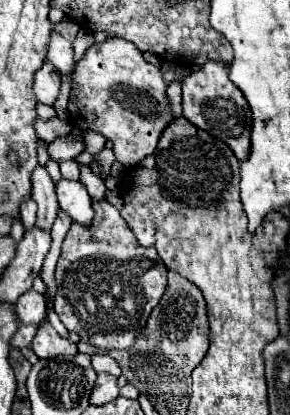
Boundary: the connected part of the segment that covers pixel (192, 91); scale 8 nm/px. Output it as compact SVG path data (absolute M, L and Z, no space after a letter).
M207 61L199 71L191 73L183 81L183 117L195 127L211 133L213 137L225 141L237 159L249 155L249 129L251 113L243 93L231 83L229 67L219 61Z

